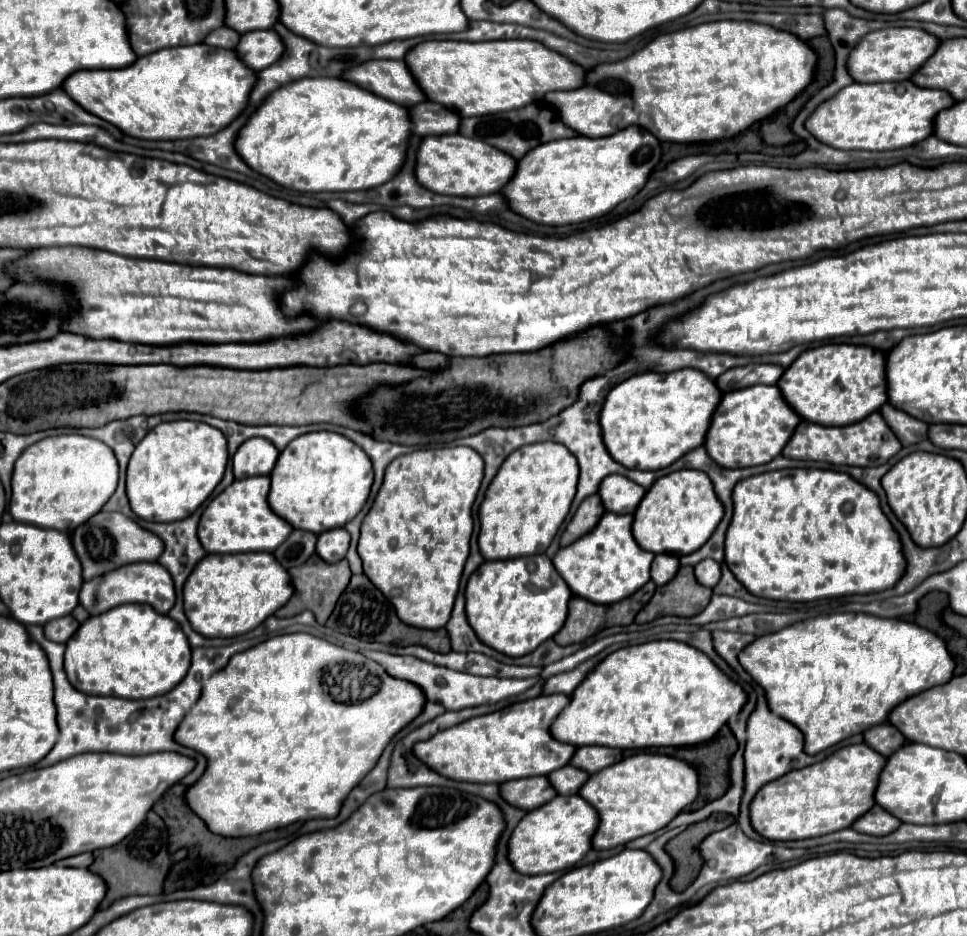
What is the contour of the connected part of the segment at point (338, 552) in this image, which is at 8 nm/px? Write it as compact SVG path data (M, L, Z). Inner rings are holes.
M334 528L328 532L322 532L318 536L318 544L316 544L316 554L324 560L324 562L338 562L346 556L348 552L348 544L350 544L350 534L346 528Z

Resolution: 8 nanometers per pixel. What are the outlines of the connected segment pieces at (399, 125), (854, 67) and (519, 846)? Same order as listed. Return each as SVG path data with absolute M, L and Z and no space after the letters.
M302 78L302 82L292 82L290 86L282 86L282 90L274 90L270 98L250 116L246 126L240 130L236 138L236 152L242 156L242 160L256 172L268 176L276 184L296 190L296 192L354 192L354 190L370 190L374 186L382 186L382 182L390 182L394 174L404 166L406 162L406 150L410 146L410 136L412 136L412 122L410 122L410 112L408 108L390 102L386 98L380 98L362 86L344 80L344 78Z
M884 28L866 34L848 58L848 70L854 82L900 82L910 80L914 72L936 54L940 38L920 28Z
M556 796L548 804L532 810L522 818L522 822L512 832L512 838L508 842L508 858L512 866L522 874L544 874L544 872L558 872L558 870L570 870L574 868L590 850L592 850L592 838L598 830L600 816L586 800L576 796Z

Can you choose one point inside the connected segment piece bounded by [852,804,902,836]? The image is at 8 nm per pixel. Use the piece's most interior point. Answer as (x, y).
(877, 821)

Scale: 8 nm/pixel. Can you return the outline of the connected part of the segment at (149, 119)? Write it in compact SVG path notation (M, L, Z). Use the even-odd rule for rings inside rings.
M206 44L176 46L158 50L154 54L138 58L132 66L120 70L78 70L62 88L90 114L114 124L124 134L142 140L182 140L212 136L232 124L248 106L250 90L254 90L258 74L238 60L234 50L222 50Z

